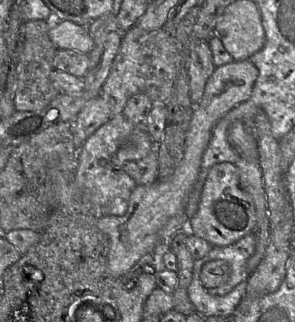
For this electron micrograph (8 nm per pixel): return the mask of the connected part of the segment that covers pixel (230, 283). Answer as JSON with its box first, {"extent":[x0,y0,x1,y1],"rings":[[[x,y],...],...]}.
{"extent":[205,232,256,296],"rings":[[[252,232],[232,245],[219,247],[212,246],[210,252],[205,256],[205,263],[213,260],[223,260],[230,268],[228,280],[217,288],[205,288],[206,291],[215,296],[228,294],[235,286],[249,277],[247,261],[254,254],[256,246],[255,233]]]}

